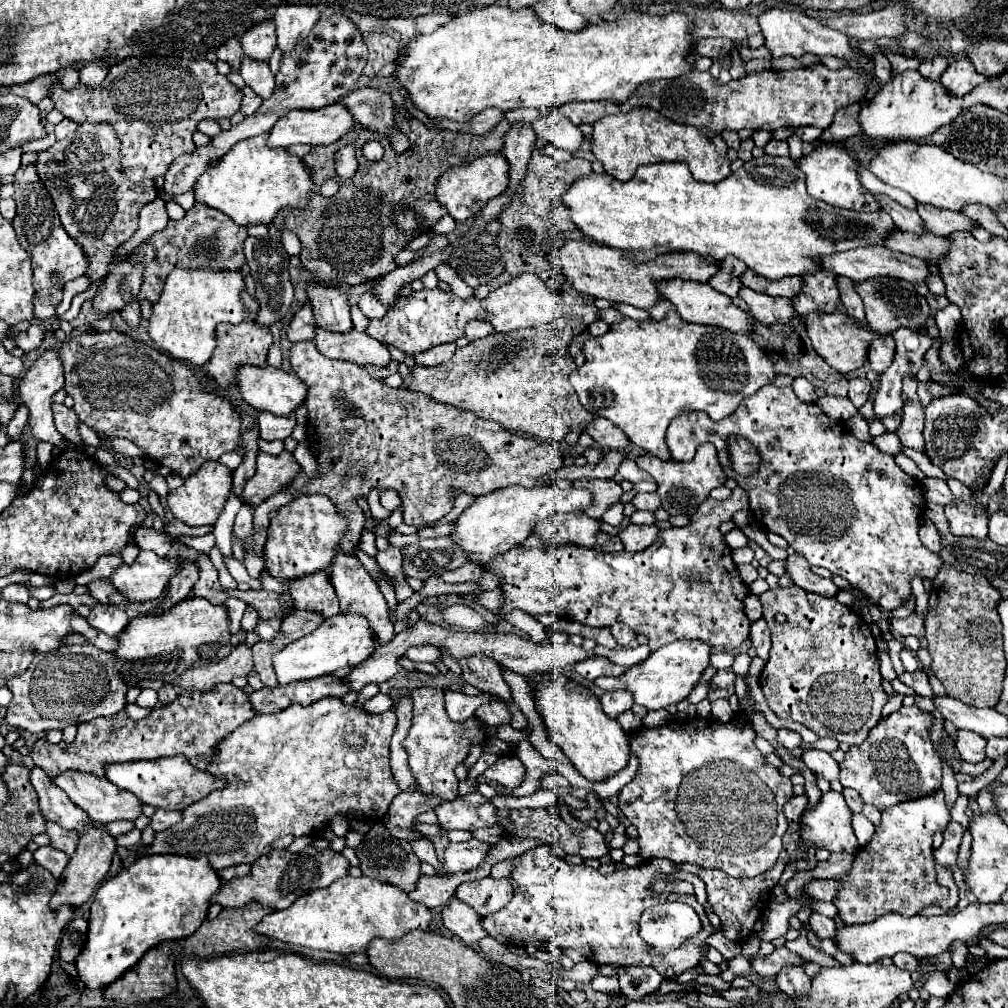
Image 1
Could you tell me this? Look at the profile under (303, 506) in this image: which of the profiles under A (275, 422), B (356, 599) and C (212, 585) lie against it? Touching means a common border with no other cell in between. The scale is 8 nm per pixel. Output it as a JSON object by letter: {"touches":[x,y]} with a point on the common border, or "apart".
{"A":"apart","B":{"touches":[332,562]},"C":"apart"}

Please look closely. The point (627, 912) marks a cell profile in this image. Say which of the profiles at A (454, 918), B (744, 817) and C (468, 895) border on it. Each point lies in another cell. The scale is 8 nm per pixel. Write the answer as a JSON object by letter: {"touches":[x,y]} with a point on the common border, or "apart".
{"A":{"touches":[483,926]},"B":{"touches":[662,857]},"C":{"touches":[509,899]}}

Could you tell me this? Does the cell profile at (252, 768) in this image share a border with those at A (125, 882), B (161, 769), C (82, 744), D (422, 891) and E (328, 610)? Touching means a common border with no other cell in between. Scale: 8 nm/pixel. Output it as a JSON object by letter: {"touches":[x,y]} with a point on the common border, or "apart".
{"A":{"touches":[185,855]},"B":{"touches":[211,791]},"C":{"touches":[227,737]},"D":"apart","E":"apart"}

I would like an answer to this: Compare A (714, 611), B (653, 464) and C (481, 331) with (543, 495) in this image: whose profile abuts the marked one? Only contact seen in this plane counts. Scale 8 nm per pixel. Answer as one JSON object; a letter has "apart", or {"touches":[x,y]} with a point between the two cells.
{"A":{"touches":[501,553]},"B":"apart","C":"apart"}

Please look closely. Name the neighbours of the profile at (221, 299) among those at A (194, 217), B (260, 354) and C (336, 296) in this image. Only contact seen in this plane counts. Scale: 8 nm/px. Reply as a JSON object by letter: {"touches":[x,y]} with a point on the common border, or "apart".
{"A":{"touches":[191,268]},"B":{"touches":[216,337]},"C":"apart"}

